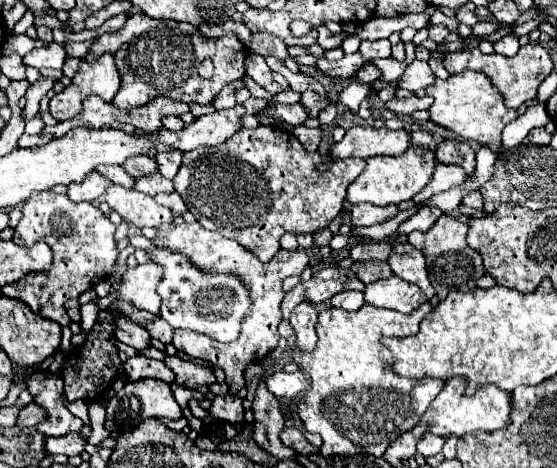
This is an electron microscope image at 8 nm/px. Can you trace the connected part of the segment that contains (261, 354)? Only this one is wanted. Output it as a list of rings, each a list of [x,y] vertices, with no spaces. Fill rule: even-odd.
[[[193,223],[193,225],[161,225],[159,227],[159,237],[155,239],[157,247],[169,249],[169,251],[179,251],[183,255],[187,255],[197,267],[205,269],[205,271],[229,271],[239,275],[247,289],[251,291],[251,299],[253,299],[253,307],[247,313],[247,317],[243,319],[243,327],[241,327],[241,335],[239,339],[235,339],[233,343],[219,343],[215,339],[209,339],[205,335],[199,335],[195,331],[185,331],[185,329],[175,329],[173,335],[173,345],[177,351],[185,353],[187,357],[193,359],[205,359],[211,365],[217,365],[225,371],[225,383],[229,385],[229,393],[237,393],[239,389],[245,387],[245,377],[243,371],[249,363],[257,361],[257,359],[265,359],[279,341],[279,333],[277,333],[277,325],[281,323],[281,301],[285,297],[281,285],[287,277],[291,275],[301,275],[307,265],[309,265],[309,255],[305,251],[285,251],[281,249],[273,261],[269,263],[261,263],[251,251],[243,249],[243,245],[239,245],[237,241],[231,241],[215,231],[207,231],[203,229],[203,225]]]

